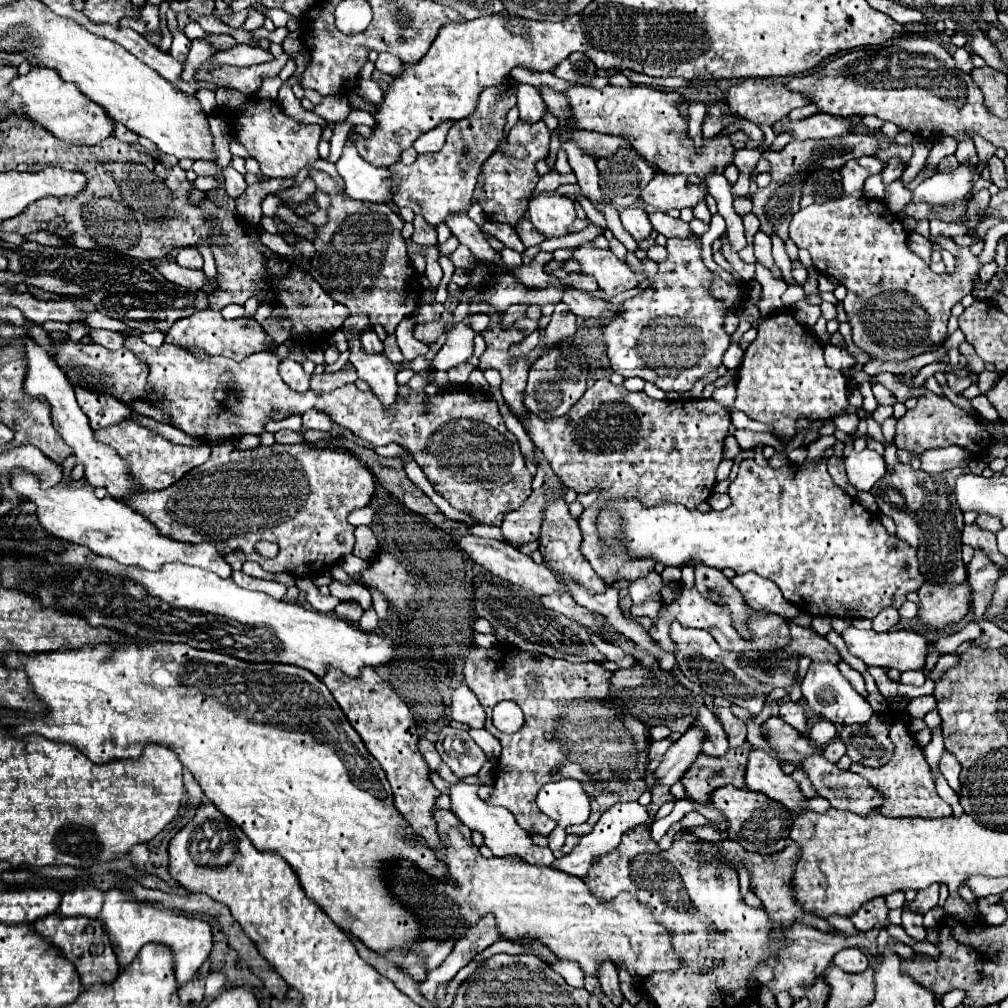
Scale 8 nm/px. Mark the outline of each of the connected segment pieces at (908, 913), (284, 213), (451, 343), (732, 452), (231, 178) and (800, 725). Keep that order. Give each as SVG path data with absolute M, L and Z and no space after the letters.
M904 908L902 910L902 928L914 940L926 940L926 928L922 926L922 914L920 912Z
M285 206L279 207L278 217L291 226L292 230L294 230L298 236L302 236L302 238L314 242L314 238L316 238L316 226L314 226L314 224L310 224L310 222L304 220L304 218L298 218L292 210L290 211L290 209Z
M460 322L456 328L448 332L448 340L442 346L442 350L436 354L432 368L434 370L448 370L460 362L466 362L472 356L472 338L476 334L466 326L466 322Z
M728 433L724 441L723 458L733 460L741 451L742 449L735 437Z
M232 166L224 168L224 186L226 186L226 192L232 196L232 198L240 198L246 190L246 182L244 182L244 176L238 174L236 170L232 170Z
M788 700L786 704L780 706L780 718L786 724L790 724L796 732L800 732L800 734L806 734L808 732L808 714L802 708L802 704Z

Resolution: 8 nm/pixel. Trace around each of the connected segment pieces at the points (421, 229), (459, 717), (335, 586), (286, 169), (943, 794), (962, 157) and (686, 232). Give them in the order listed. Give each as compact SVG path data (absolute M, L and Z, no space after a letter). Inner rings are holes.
M416 216L412 240L422 246L436 246L438 244L436 228L430 228L430 224L426 224L426 220L422 220L422 216Z
M466 684L456 688L452 694L452 720L464 722L470 728L484 728L484 708Z
M334 580L328 587L330 594L342 601L358 601L364 610L367 610L372 605L372 597L369 590L362 585L344 585Z
M246 98L238 110L238 116L248 116L250 122L236 124L236 140L250 152L250 156L260 164L260 170L268 178L292 178L302 168L320 160L318 156L318 140L322 136L322 128L318 124L300 124L286 116L278 102Z
M942 775L935 781L935 788L938 795L953 808L954 816L958 818L964 814L964 810L959 801L959 796L950 788Z
M966 138L964 142L958 144L958 150L956 150L956 158L960 164L978 164L978 154L976 154L976 148L974 148L974 142L970 138Z
M654 212L654 214L650 214L650 222L652 222L652 228L654 228L658 234L676 236L676 238L696 238L696 234L690 230L690 226L688 226L686 222L682 222L680 218L674 220L674 218L670 218L668 214L664 214L664 212Z

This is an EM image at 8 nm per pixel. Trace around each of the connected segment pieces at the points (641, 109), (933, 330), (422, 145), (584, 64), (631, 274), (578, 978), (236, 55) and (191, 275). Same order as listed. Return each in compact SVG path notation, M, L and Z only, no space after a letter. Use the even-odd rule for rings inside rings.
M574 86L564 94L572 104L576 128L626 138L632 148L638 148L638 152L642 152L642 156L656 164L664 174L696 174L706 178L712 172L722 174L734 160L736 148L726 134L708 140L702 138L700 148L688 138L688 118L678 110L678 104L686 102L686 98L676 90L656 90L650 86L604 86L602 90L594 90L588 86Z
M870 156L846 162L846 166L840 170L844 194L838 200L828 200L798 210L790 222L790 238L798 248L808 250L814 262L824 262L824 274L834 276L839 284L848 288L844 310L850 318L856 346L866 350L870 356L876 356L878 360L908 360L912 356L928 352L932 344L938 344L946 338L950 308L972 292L974 278L978 276L982 264L978 256L974 256L966 246L960 248L960 258L952 274L934 274L928 264L908 248L908 232L904 230L902 222L888 210L888 206L880 200L868 200L862 194L864 180L872 174L882 172L884 166L886 164Z
M440 124L438 128L422 134L416 142L414 142L414 150L418 154L428 154L428 152L438 152L444 146L446 140L446 132L448 132L450 124Z
M580 52L570 54L562 64L558 64L558 68L554 68L554 76L568 82L576 82L594 74L596 74L594 62L586 54L580 54Z
M590 242L574 248L574 258L582 264L582 274L594 276L606 296L616 296L624 290L638 288L646 278L652 278L656 264L650 258L642 260L642 274L636 274L626 262L616 258L610 250L594 248Z
M556 958L550 964L550 968L554 972L558 972L566 980L566 984L570 984L572 988L584 988L584 972L574 960L560 960L560 958Z
M238 44L236 48L232 48L228 52L216 52L210 60L212 60L212 66L230 64L230 66L240 66L242 68L242 66L254 66L254 64L270 62L270 60L274 60L274 56L260 46Z
M162 262L162 264L158 264L158 270L166 280L180 284L182 288L200 290L208 284L208 278L202 270L188 270L188 268L178 266L176 262Z

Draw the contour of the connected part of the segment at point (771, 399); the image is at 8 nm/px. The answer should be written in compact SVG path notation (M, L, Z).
M786 308L778 314L762 316L758 322L758 336L750 344L750 348L744 354L744 360L738 368L738 378L736 378L736 410L742 410L750 420L758 420L764 424L774 426L780 430L780 434L785 438L791 438L794 434L796 420L800 416L808 420L826 420L836 416L848 406L846 398L846 378L842 372L832 370L824 362L824 346L816 342L810 330L802 328L794 314Z

